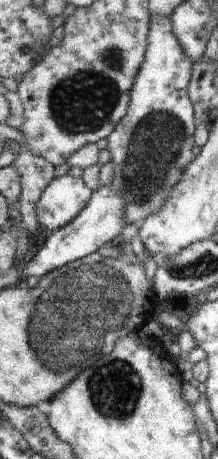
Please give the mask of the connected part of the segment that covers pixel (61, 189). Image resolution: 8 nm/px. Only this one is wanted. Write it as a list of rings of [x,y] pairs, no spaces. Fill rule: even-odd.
[[[63,175],[55,177],[49,186],[43,191],[41,198],[38,200],[36,208],[36,217],[41,229],[57,230],[66,224],[69,224],[89,202],[92,190],[79,177]]]

